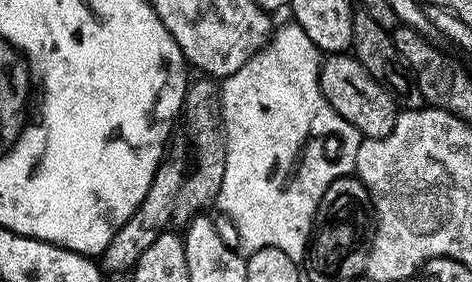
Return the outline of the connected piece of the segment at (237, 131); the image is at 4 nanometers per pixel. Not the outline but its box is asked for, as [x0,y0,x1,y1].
[218,23,362,263]

